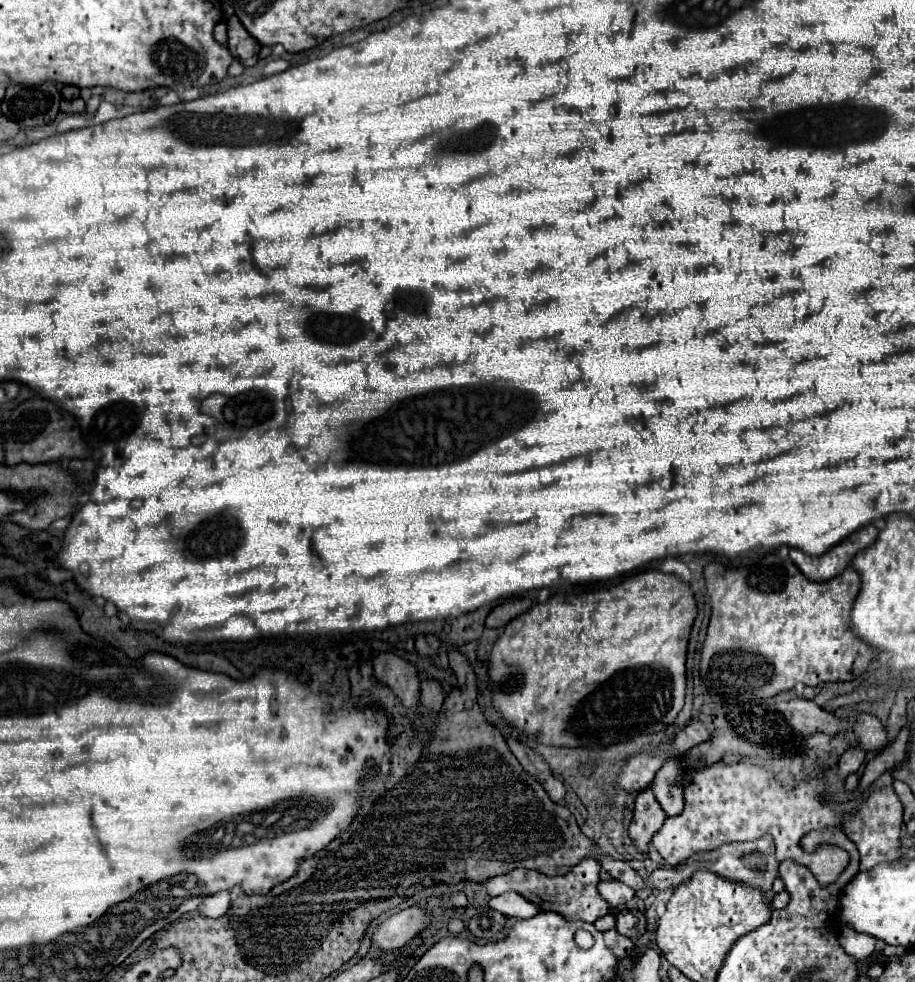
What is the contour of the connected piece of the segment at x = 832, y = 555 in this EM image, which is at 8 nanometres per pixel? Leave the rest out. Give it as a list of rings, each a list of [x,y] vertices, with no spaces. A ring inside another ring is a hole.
[[[874,525],[862,527],[860,531],[854,531],[848,535],[844,541],[840,541],[836,547],[828,549],[820,557],[804,555],[802,551],[796,551],[794,547],[790,549],[790,559],[798,565],[798,569],[810,579],[810,581],[828,581],[834,575],[840,575],[852,557],[872,545],[872,541],[878,537],[878,529]]]

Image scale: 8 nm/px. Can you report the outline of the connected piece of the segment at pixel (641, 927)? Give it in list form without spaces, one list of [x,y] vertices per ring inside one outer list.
[[[626,909],[616,915],[616,931],[624,937],[638,939],[646,931],[646,917],[638,909]]]

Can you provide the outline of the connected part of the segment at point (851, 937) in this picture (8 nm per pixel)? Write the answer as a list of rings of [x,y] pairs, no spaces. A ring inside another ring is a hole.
[[[842,927],[840,929],[840,937],[838,937],[842,949],[852,955],[854,959],[862,961],[862,959],[868,959],[872,953],[874,953],[874,945],[876,945],[876,939],[870,937],[870,935],[864,935],[864,933],[856,933],[854,929],[850,927]]]

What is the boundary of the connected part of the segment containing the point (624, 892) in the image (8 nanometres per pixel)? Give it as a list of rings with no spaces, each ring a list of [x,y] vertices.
[[[616,879],[600,881],[598,891],[600,891],[600,895],[604,895],[604,901],[608,901],[610,907],[626,905],[634,897],[634,891],[628,885],[624,885],[622,881],[616,881]]]

